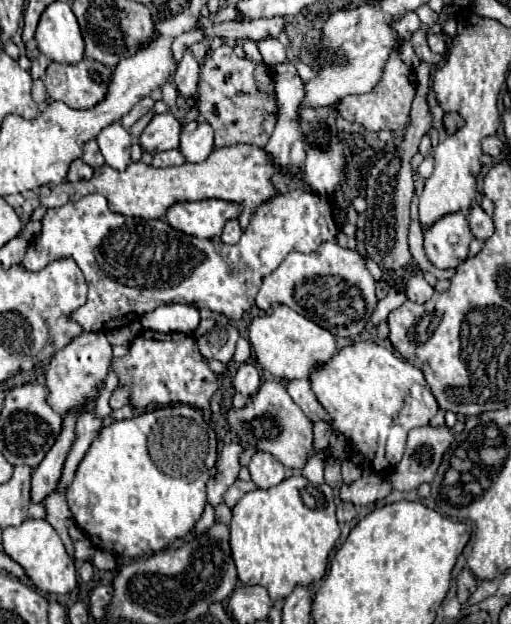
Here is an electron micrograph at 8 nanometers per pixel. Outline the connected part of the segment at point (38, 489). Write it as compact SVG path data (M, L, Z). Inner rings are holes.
M69 412L63 418L63 432L59 434L59 440L53 444L51 452L47 452L47 456L43 458L43 464L39 464L33 470L31 502L43 502L49 494L57 490L67 452L75 440L75 420L77 420L77 414L73 412Z

